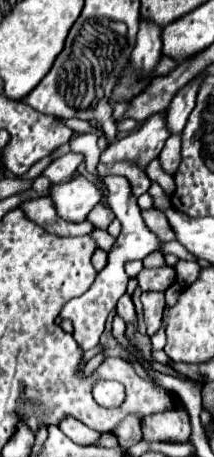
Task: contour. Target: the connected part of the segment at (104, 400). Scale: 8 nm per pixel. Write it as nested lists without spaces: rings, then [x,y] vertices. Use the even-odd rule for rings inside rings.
[[[97,381],[93,385],[93,397],[101,407],[119,407],[125,396],[125,387],[117,381]]]

